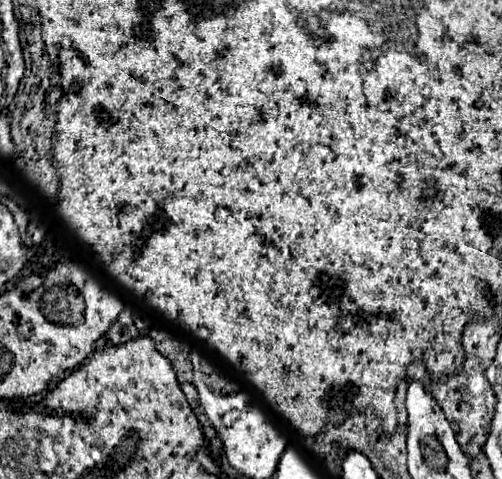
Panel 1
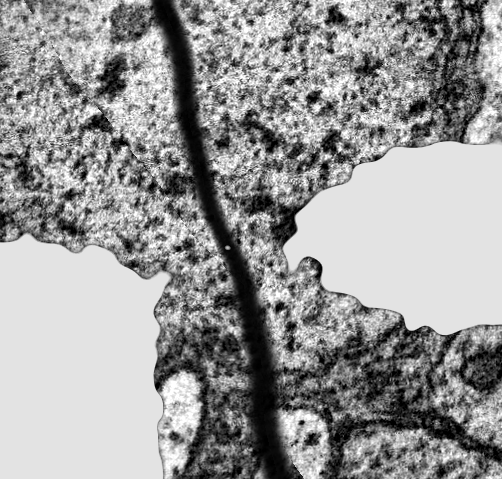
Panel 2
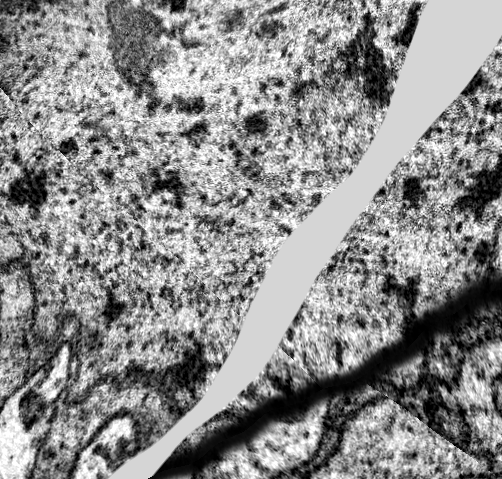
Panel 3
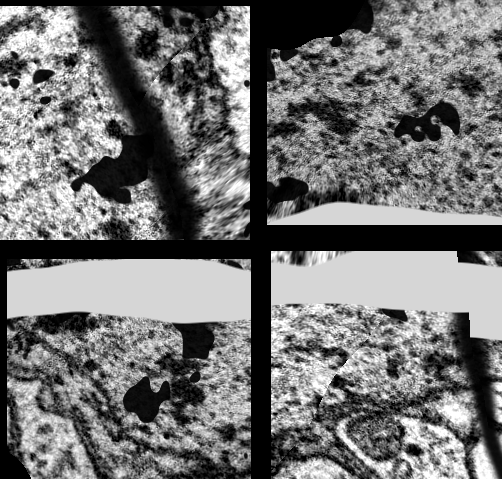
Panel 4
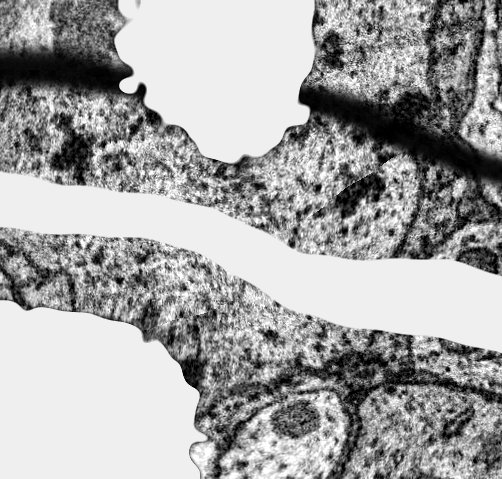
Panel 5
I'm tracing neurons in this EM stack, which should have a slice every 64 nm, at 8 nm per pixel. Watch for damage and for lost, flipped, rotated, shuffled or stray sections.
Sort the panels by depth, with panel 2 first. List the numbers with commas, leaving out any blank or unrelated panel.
2, 5, 3, 4, 1

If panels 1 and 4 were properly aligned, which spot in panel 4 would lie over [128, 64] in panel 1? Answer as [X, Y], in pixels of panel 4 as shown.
[358, 147]

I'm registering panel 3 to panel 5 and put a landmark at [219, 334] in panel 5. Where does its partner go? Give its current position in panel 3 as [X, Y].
[223, 315]

